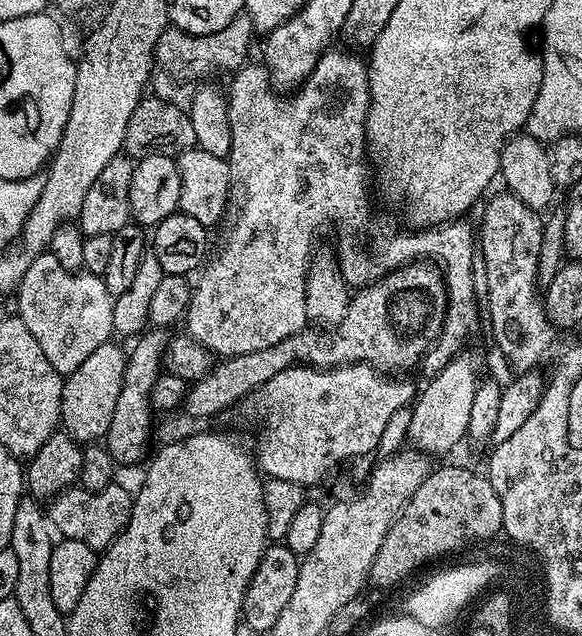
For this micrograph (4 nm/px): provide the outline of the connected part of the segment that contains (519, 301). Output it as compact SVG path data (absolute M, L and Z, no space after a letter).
M501 190L498 196L492 196L484 201L486 204L485 213L481 216L481 228L479 224L479 252L482 257L485 255L483 284L484 287L485 284L489 287L489 320L493 323L493 340L497 343L498 350L505 352L510 366L517 368L513 370L518 373L532 372L544 358L545 352L552 350L559 335L558 329L549 321L545 312L545 302L539 291L537 278L539 250L545 226L542 217L537 217L540 216L538 209L527 206L519 198L515 198L512 192Z

